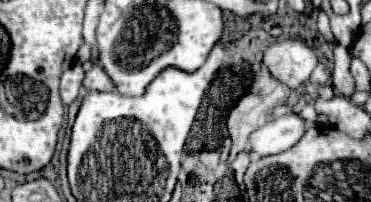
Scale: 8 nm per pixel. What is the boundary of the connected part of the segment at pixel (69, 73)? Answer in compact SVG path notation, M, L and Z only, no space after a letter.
M72 64L62 74L62 78L60 78L60 98L66 106L78 96L78 90L82 86L82 78L84 78L84 70L82 70L80 64Z

